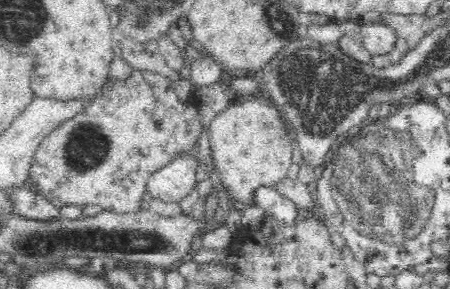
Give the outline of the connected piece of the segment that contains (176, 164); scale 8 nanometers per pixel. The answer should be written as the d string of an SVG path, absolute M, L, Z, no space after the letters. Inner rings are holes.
M182 148L178 154L150 175L147 182L147 191L152 198L180 202L196 187L196 156L192 148Z

